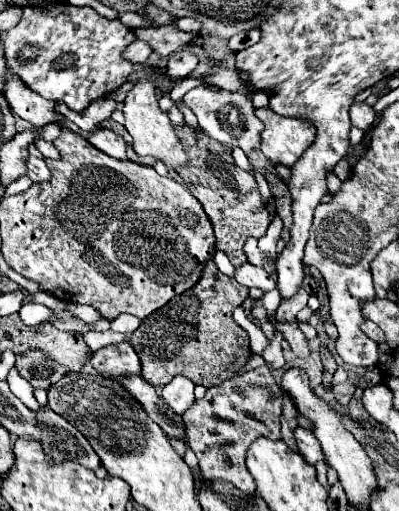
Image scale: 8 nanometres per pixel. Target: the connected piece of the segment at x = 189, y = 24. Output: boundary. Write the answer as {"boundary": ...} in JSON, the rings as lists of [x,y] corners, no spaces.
{"boundary":[[[176,18],[172,24],[182,32],[194,32],[194,34],[200,32],[200,28],[202,28],[202,24],[196,18]]]}

